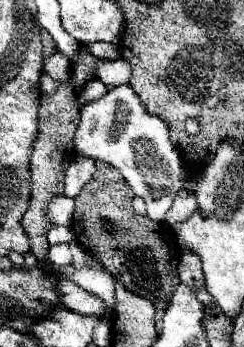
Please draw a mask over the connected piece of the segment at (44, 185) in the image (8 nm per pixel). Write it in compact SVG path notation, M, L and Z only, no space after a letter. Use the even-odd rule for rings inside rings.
M59 51L51 53L49 57L43 59L43 73L47 73L51 79L59 81L59 89L51 95L41 93L41 109L39 109L39 133L35 137L35 145L31 151L31 181L33 181L33 189L31 189L31 203L29 203L29 211L23 215L21 225L25 229L25 233L31 239L31 249L33 255L43 263L47 257L47 229L51 227L51 223L47 223L45 219L45 209L47 203L55 197L55 195L63 195L63 177L65 177L65 169L67 165L75 159L75 149L73 149L73 135L77 131L77 123L79 123L79 107L75 103L75 89L69 83L71 73L69 73L69 61L65 55L61 55Z

